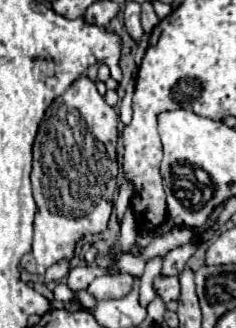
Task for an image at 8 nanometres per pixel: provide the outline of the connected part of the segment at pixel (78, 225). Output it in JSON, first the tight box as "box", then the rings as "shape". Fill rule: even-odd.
{"box":[21,77,119,273],"shape":[[[89,77],[77,79],[61,97],[57,97],[45,111],[45,119],[39,127],[37,139],[33,143],[33,197],[37,203],[35,213],[35,239],[33,249],[23,255],[21,267],[29,273],[45,273],[47,267],[59,263],[61,259],[73,259],[77,243],[87,233],[101,233],[107,229],[111,215],[111,199],[115,193],[117,179],[117,123],[119,115],[95,89]]]}

